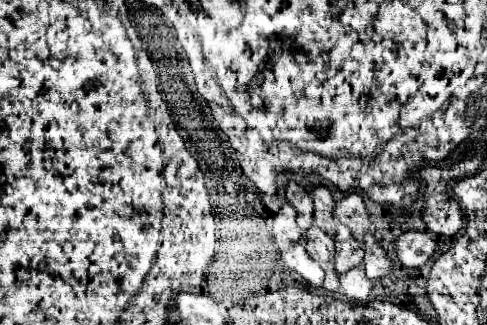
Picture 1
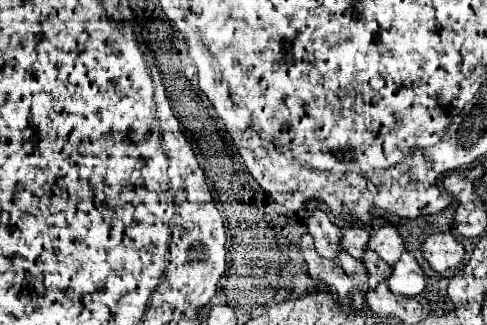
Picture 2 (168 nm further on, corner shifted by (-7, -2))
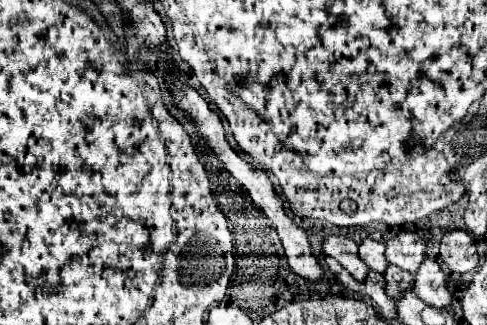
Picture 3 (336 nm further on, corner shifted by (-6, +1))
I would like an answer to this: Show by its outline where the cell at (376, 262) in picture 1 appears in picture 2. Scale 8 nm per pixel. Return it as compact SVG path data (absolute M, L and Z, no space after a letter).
M403 253L403 259L395 263L391 279L387 279L391 291L399 295L419 295L425 291L425 273L411 253Z

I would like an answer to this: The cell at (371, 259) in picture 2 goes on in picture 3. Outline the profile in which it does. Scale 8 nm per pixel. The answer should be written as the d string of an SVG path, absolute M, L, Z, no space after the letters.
M388 266L386 274L384 274L384 280L386 280L386 292L390 298L398 298L402 296L402 292L410 290L412 282L414 282L414 276L410 272L404 272L400 268L394 268L394 266Z

